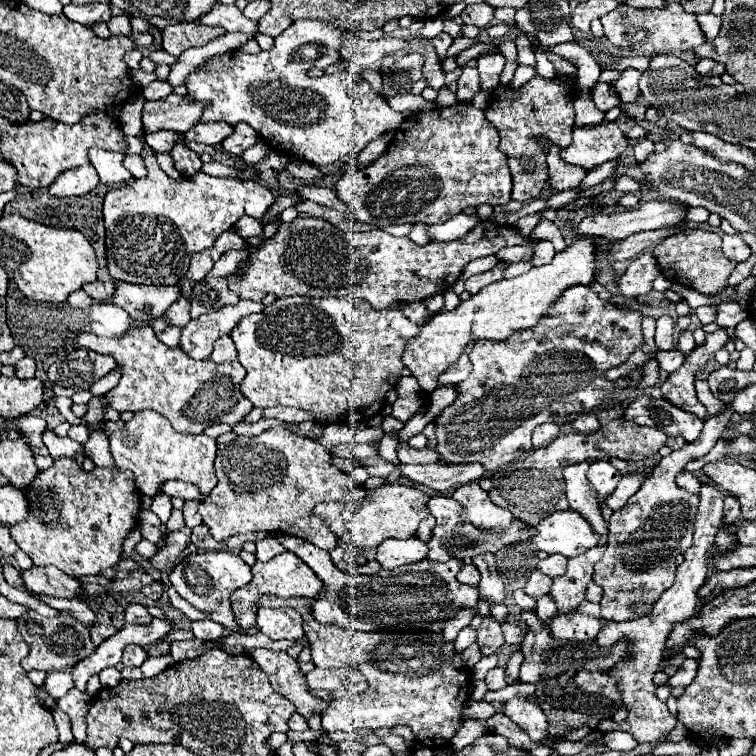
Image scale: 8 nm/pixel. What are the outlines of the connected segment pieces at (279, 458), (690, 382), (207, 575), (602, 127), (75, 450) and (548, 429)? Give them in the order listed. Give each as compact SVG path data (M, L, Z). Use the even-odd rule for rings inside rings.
M275 426L259 436L237 436L229 444L219 444L215 458L215 474L219 484L207 496L199 514L209 526L215 540L227 540L239 532L267 530L277 534L299 536L323 550L333 550L337 538L331 528L313 514L315 504L341 502L361 504L367 490L331 464L331 454L311 438L301 438L289 430Z
M719 328L715 332L705 334L705 342L695 346L685 356L683 366L679 370L675 370L673 374L669 374L667 380L663 382L663 386L661 386L663 398L671 400L671 404L675 404L677 408L683 408L683 410L687 410L703 420L705 408L695 396L695 380L701 374L701 368L711 360L711 356L717 350L721 350L725 346L727 340L729 340L729 336L727 336L725 328Z
M201 550L197 554L191 554L189 558L185 558L183 562L179 562L173 568L173 572L169 574L169 580L183 600L187 600L197 610L205 612L207 618L211 618L213 622L223 624L223 628L227 632L237 632L237 634L245 634L245 636L253 636L253 634L259 632L257 626L241 630L235 624L235 614L233 614L233 608L231 608L231 592L235 592L237 588L245 586L251 580L251 570L241 560L241 556L237 552Z
M615 122L579 126L573 130L573 142L561 150L561 158L585 170L603 162L617 160L629 148L629 140Z
M47 430L43 434L43 442L49 448L49 454L53 458L77 458L77 456L87 456L83 444L73 442L71 438L57 438L53 430Z
M541 424L533 432L533 448L547 446L557 436L559 436L559 424Z

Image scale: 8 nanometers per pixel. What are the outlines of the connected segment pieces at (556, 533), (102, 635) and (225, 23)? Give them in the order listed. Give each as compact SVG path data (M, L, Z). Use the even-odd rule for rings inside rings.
M573 510L553 512L541 520L535 530L537 534L531 542L539 550L547 554L563 554L567 558L583 554L599 542L599 536L591 530L587 520Z
M93 624L91 626L91 640L93 640L93 644L95 646L99 646L103 640L107 640L109 636L113 636L117 632L117 628L115 626L111 626L111 624Z
M215 4L215 8L199 18L201 24L209 24L209 26L223 26L227 32L245 32L245 34L259 34L259 24L253 20L247 20L247 16L243 16L243 12L233 4L233 6L225 6L225 4Z

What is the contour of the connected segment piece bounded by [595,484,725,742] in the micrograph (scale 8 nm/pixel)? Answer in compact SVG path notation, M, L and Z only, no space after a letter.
M701 484L693 546L683 554L685 560L677 566L675 584L661 594L661 598L655 602L653 610L647 616L643 616L639 620L627 620L627 622L607 622L603 626L603 632L599 632L599 636L595 636L595 640L597 640L599 648L603 648L603 652L607 652L607 648L611 648L611 644L617 644L619 640L623 640L623 636L627 636L627 640L631 640L631 648L635 648L635 656L631 656L631 660L627 660L627 664L619 664L619 668L615 668L615 672L611 672L611 676L615 676L615 680L619 680L621 700L631 714L625 718L625 722L611 726L611 730L629 732L637 738L637 742L661 740L677 724L677 718L673 718L669 714L667 704L655 696L657 688L653 684L653 674L659 670L663 646L667 642L667 632L671 632L675 622L687 620L687 616L695 616L695 612L697 612L697 590L703 586L703 582L709 576L711 556L715 552L713 538L715 538L717 526L723 518L723 498L725 498L725 494L715 484Z

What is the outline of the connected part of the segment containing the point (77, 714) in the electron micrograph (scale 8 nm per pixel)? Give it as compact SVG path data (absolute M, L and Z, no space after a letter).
M69 690L63 698L57 700L57 706L69 716L71 726L73 726L73 736L75 736L75 744L83 744L85 740L85 712L89 708L91 698L81 692L81 690Z

